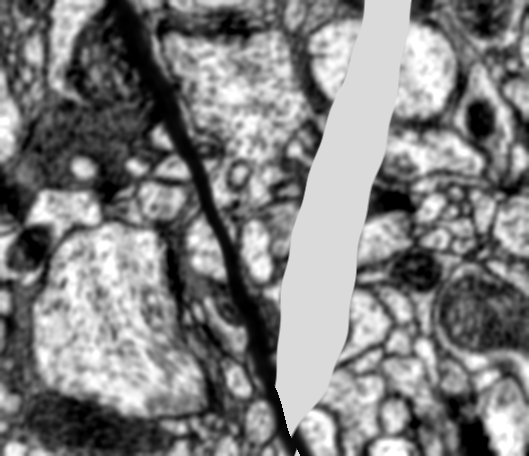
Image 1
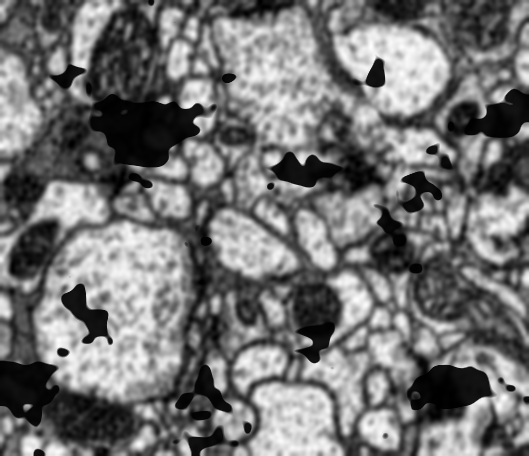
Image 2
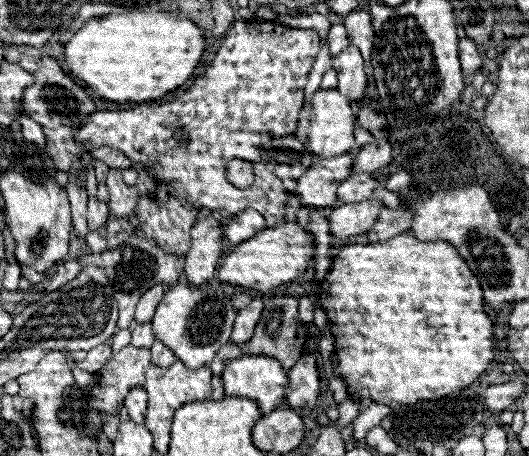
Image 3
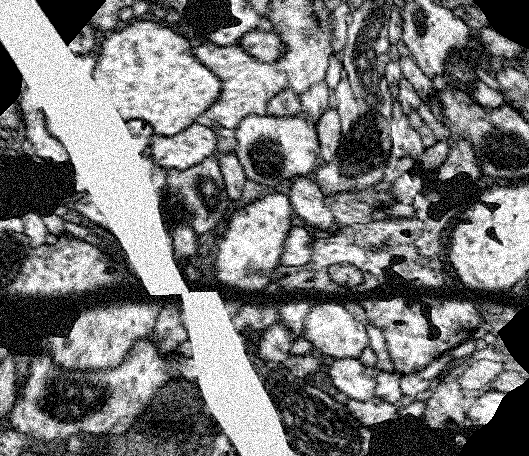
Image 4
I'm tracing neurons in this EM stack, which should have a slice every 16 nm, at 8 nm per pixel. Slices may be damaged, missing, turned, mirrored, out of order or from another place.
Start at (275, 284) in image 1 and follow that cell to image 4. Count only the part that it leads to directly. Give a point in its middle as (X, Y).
(267, 152)

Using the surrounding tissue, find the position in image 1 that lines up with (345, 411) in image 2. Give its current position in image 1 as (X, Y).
(352, 433)

